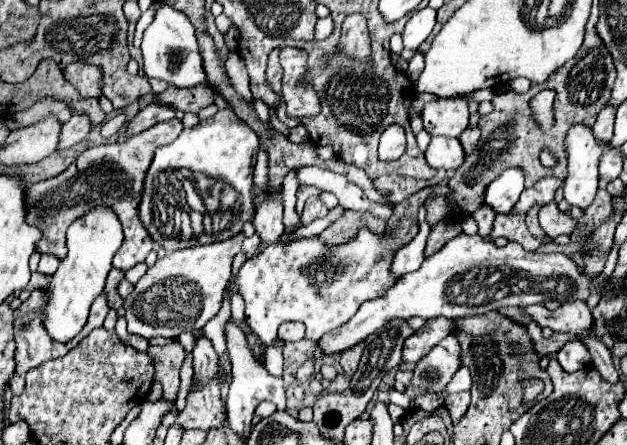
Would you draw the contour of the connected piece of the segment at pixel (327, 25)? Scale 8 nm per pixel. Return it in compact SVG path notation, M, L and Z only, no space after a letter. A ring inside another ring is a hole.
M332 17L318 19L318 23L316 23L316 35L314 35L314 39L316 39L316 41L320 41L320 39L326 39L326 37L330 37L332 29L334 29L334 21L332 21Z

